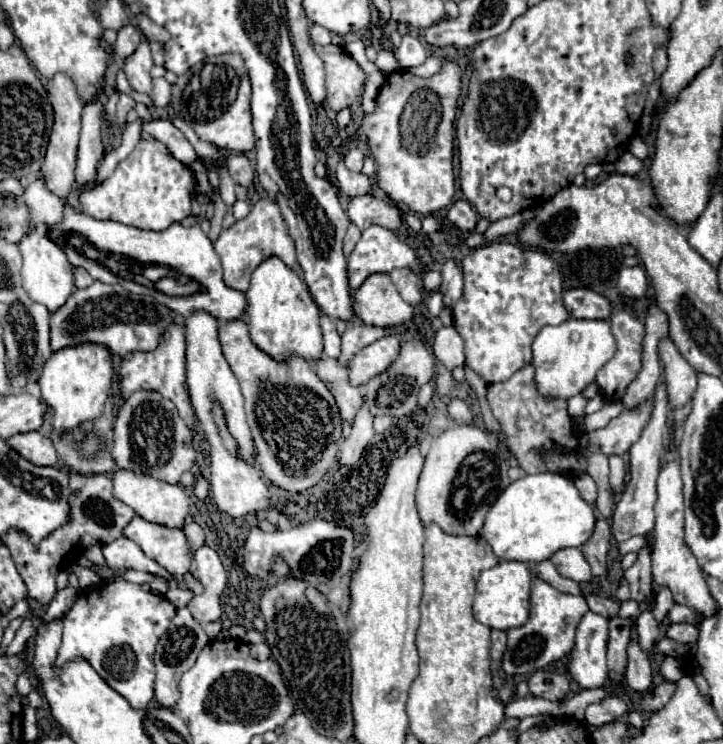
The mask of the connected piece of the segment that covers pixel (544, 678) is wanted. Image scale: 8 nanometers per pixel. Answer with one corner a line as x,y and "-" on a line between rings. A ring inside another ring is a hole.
537,671
529,679
531,697
543,697
549,701
559,701
569,691
569,679
563,673
545,673

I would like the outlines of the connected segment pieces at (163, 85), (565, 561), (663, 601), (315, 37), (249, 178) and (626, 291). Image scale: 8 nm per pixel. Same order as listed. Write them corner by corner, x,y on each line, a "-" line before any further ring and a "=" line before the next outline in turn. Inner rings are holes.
164,78
153,79
153,105
156,108
165,108
168,105
171,98
171,88
172,86
=
577,547
559,549
557,553
553,553
551,563
557,567
557,571
559,571
563,577
569,577
569,579
573,579
573,581
577,581
577,583
591,581
591,567
589,567
589,563
585,561
581,549
577,549
=
661,585
657,597
655,597
655,619
661,623
667,615
667,611
675,605
675,599
671,595
671,589
667,585
=
311,25
309,35
311,35
313,43
319,43
319,45
329,45
331,43
331,33
321,25
=
229,155
227,169
229,169
229,175
233,177
235,183
239,183
243,187
249,187
253,183
255,169
245,155
=
623,267
617,279
617,291
625,297
643,297
647,291
647,277
641,267

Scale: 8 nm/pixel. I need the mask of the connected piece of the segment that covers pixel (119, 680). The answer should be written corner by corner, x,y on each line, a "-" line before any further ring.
117,581
103,583
91,593
83,593
63,617
63,643
55,667
85,659
111,689
129,701
133,709
145,709
153,699
153,653
161,635
175,617
175,605
161,595
141,591
139,585

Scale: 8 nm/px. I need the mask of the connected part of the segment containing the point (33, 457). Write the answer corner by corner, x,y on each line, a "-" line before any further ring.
39,431
17,433
7,439
7,445
15,449
21,457
31,461
33,465
39,465
39,467
57,465
57,453
55,453
53,441
43,437

